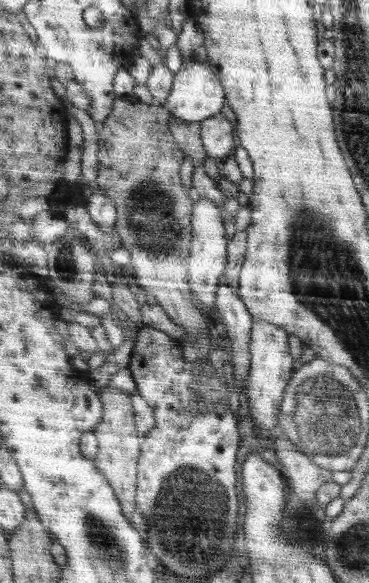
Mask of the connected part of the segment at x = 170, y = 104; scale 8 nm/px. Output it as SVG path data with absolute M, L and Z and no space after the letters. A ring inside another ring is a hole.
M203 56L193 62L184 63L176 74L176 84L165 105L177 120L203 122L223 112L225 101L228 101L228 95L224 83L213 70L209 60Z

